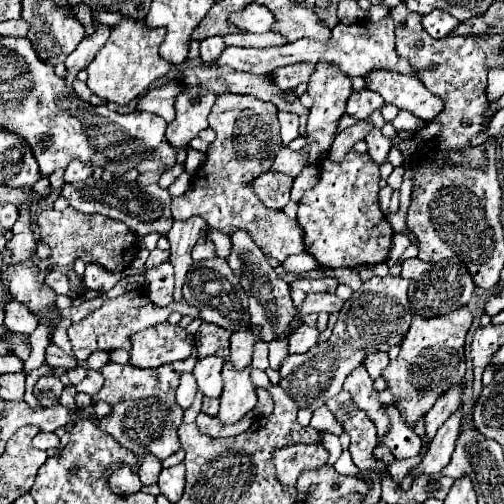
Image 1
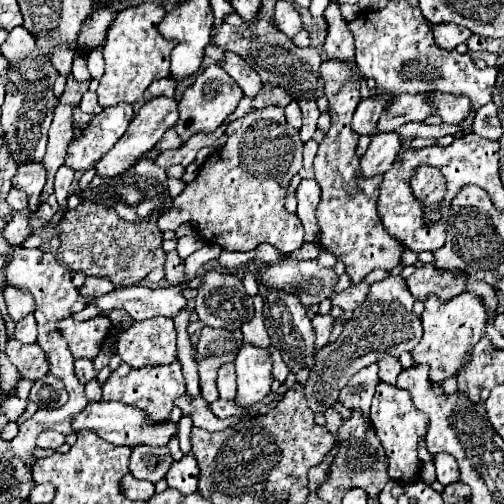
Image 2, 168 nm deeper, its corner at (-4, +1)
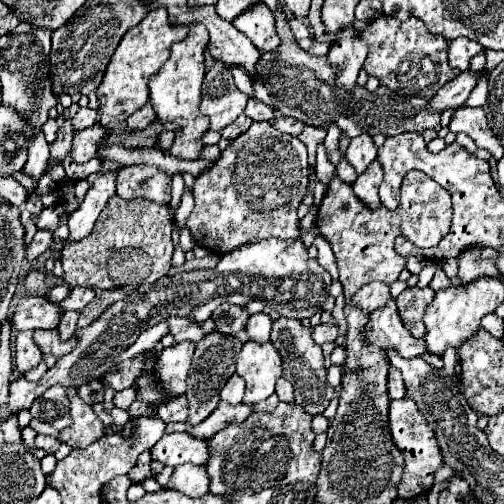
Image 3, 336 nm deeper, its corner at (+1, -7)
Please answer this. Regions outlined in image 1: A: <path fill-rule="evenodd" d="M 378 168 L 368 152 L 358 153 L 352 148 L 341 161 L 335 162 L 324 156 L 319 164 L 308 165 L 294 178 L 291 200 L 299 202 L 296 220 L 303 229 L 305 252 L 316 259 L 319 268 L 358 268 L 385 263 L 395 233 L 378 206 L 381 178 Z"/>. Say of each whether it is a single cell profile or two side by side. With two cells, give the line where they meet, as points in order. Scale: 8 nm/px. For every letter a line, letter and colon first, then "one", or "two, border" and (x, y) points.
A: two, border (317, 165), (319, 179), (299, 199), (299, 202)

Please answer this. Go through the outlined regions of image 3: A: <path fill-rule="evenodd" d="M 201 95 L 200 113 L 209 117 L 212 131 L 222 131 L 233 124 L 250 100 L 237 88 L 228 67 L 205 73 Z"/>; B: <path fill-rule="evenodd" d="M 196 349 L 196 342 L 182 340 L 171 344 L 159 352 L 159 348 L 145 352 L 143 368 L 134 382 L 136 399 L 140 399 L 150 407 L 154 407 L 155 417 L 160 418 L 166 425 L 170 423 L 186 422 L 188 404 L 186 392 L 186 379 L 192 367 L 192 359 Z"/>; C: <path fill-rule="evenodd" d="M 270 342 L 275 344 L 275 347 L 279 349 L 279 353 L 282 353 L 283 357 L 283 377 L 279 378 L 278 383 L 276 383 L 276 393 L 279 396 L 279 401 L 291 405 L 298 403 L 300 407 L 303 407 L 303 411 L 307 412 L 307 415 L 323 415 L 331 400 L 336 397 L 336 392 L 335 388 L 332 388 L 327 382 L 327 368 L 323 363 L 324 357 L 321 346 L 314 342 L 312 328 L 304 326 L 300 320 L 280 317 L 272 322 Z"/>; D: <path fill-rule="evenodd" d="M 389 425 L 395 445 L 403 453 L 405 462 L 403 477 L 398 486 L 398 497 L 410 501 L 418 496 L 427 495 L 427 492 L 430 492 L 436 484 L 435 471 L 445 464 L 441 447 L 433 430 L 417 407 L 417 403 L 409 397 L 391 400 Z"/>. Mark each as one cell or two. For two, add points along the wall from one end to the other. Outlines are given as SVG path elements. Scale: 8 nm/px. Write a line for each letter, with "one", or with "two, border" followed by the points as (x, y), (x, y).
A: one
B: two, border (160, 352), (155, 361), (153, 373), (155, 378), (167, 391), (177, 395), (184, 395)
C: two, border (283, 377), (292, 386), (296, 402)
D: one

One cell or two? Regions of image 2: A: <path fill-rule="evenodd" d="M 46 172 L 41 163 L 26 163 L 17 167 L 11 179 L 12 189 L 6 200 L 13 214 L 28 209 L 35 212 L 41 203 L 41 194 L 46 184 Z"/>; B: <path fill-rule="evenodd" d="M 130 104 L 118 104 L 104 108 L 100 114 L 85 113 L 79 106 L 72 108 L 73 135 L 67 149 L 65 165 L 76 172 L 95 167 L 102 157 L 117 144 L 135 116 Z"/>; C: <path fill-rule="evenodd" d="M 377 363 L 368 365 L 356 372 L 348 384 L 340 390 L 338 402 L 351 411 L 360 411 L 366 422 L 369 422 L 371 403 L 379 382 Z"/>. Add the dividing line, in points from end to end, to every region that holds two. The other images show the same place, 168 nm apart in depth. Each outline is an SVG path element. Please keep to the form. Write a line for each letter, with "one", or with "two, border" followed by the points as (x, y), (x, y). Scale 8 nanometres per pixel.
A: two, border (12, 188), (19, 189), (24, 193), (27, 208)
B: two, border (94, 115), (82, 134), (71, 142)
C: one

